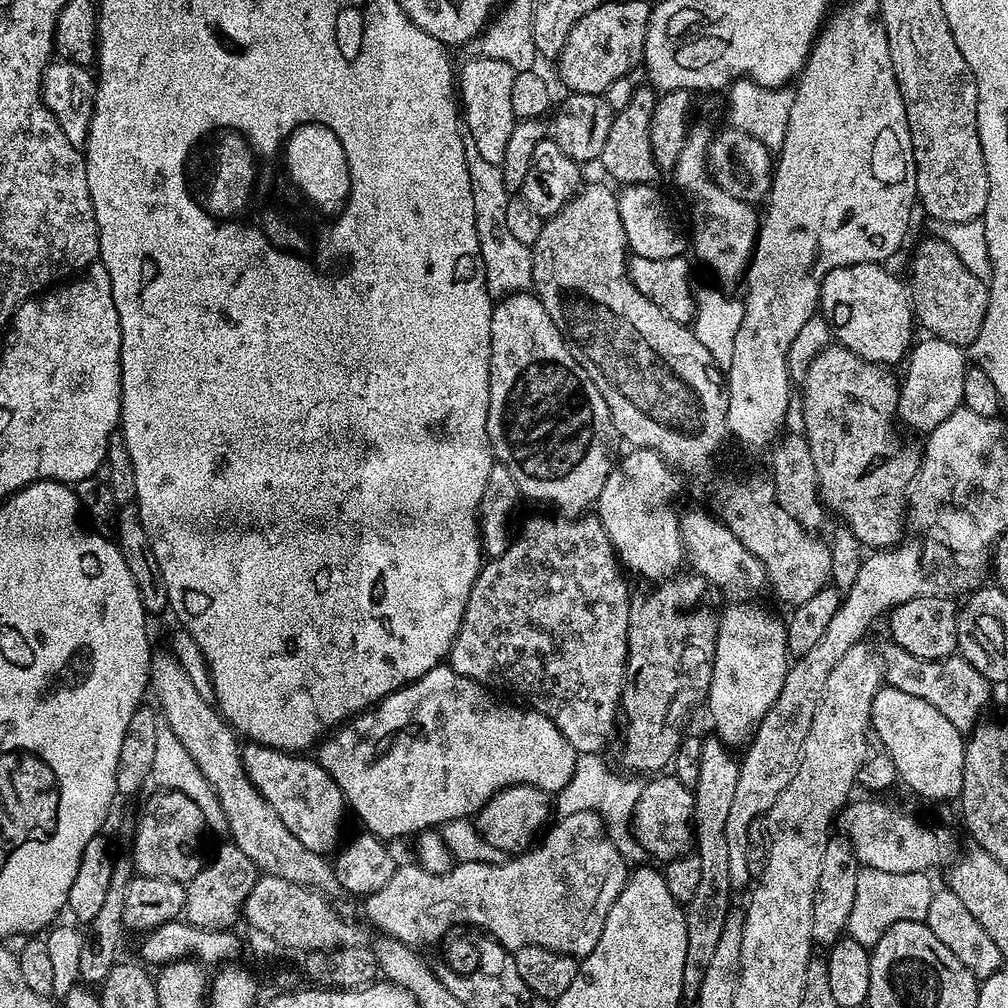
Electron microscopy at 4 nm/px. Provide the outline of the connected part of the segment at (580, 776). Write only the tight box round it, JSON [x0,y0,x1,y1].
[554,752,645,858]

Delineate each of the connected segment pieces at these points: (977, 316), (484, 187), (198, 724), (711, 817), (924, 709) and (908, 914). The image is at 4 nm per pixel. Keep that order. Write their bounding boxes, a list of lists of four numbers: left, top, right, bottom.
[[910,238,988,346],[464,146,532,298],[150,651,338,894],[682,738,738,1001],[871,686,966,801],[846,867,934,950]]

